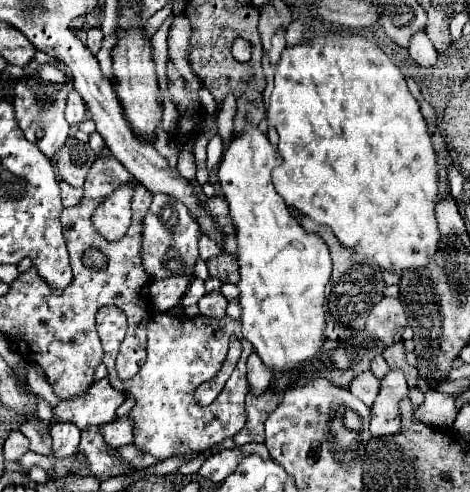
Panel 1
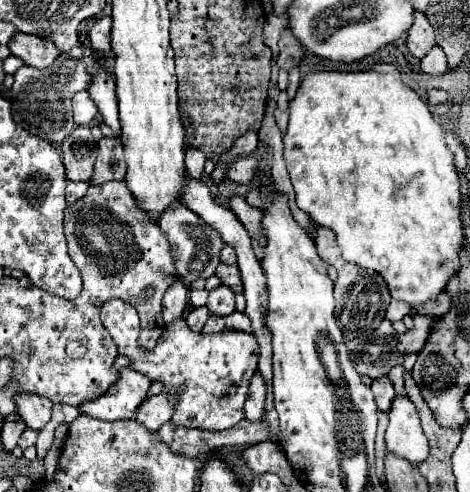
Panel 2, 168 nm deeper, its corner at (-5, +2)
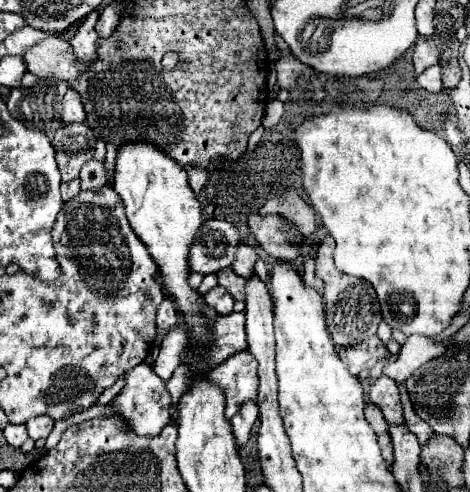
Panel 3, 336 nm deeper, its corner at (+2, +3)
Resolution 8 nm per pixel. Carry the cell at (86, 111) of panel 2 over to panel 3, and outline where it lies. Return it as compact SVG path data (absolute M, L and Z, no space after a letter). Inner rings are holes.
M72 88L66 92L62 104L64 104L64 110L62 110L62 120L64 120L64 124L84 122L84 120L86 120L86 112L84 112L82 98L80 98L80 94L74 92Z

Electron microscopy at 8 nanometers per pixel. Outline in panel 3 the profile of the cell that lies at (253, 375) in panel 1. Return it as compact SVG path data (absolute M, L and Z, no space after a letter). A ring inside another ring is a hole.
M248 402L248 404L244 404L244 406L240 408L240 412L230 420L232 432L234 432L234 438L236 438L238 446L242 446L242 444L248 442L250 430L252 430L256 418L258 418L258 406L256 406L254 402Z

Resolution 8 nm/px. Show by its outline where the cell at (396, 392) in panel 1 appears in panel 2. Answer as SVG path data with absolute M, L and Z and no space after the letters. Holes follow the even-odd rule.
M395 397L389 411L385 443L389 451L405 457L411 465L419 465L427 459L429 443L421 429L417 409L409 397Z

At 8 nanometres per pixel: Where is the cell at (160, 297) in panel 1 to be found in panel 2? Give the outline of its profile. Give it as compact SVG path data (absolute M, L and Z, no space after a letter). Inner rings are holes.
M179 279L171 285L171 289L167 289L167 293L163 295L163 321L165 323L171 323L183 317L183 311L187 307L187 295L189 295L189 289Z

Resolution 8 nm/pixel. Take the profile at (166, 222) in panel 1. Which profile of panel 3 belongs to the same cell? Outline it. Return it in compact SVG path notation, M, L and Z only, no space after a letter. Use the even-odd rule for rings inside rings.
M210 218L202 222L196 232L188 254L188 266L198 274L216 274L220 268L232 264L238 244L238 232L230 222Z

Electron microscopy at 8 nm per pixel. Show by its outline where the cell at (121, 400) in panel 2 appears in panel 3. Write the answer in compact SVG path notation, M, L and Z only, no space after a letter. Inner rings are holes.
M140 364L124 372L124 388L114 396L110 406L116 410L116 414L124 416L128 424L132 424L132 432L142 436L158 434L166 424L172 422L172 414L170 414L172 404L164 388L164 380L160 380L152 370L152 366L146 366L146 364Z

